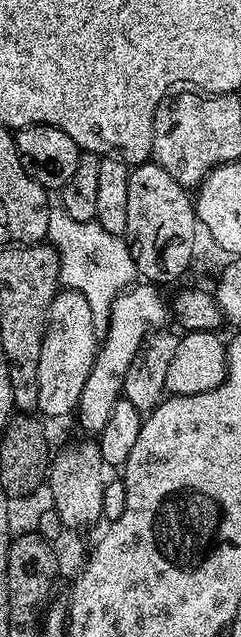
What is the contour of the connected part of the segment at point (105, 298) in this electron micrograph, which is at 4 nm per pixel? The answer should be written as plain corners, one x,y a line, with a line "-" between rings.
59,205
49,210
46,239
60,254
61,284
67,290
77,291
86,297
97,336
107,335
112,302
138,279
132,250
127,242
121,236
106,233
106,229
102,229
102,225
95,221
74,221
74,217
70,217
70,213
66,213

